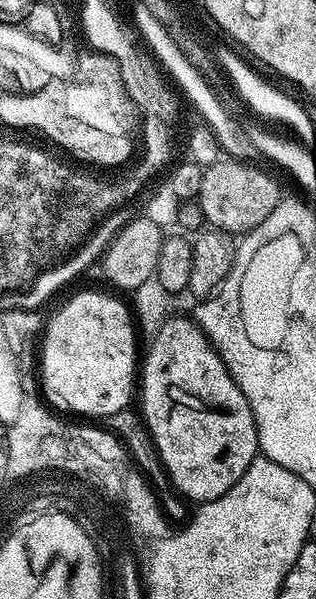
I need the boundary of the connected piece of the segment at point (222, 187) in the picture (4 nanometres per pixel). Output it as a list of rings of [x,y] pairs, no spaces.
[[[216,161],[204,170],[200,191],[197,196],[199,208],[203,211],[204,220],[212,228],[229,231],[239,237],[251,231],[278,205],[281,192],[279,187],[263,171],[258,171],[247,161]]]

